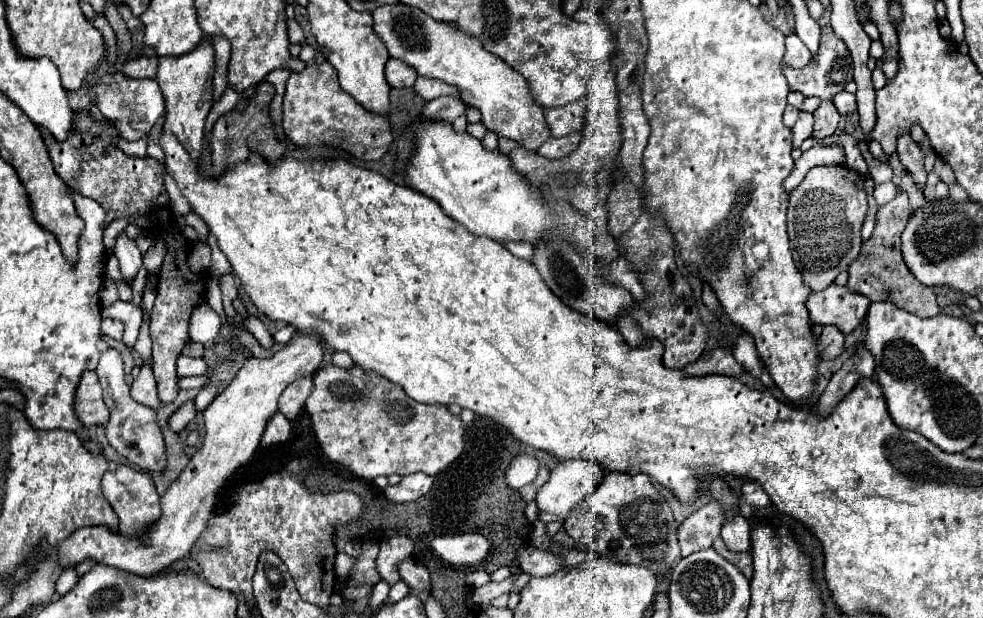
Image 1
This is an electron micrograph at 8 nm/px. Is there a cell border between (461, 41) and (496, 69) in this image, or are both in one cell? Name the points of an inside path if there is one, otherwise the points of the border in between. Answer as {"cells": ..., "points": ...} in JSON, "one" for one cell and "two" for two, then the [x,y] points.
{"cells":"one","points":[[478,71]]}

